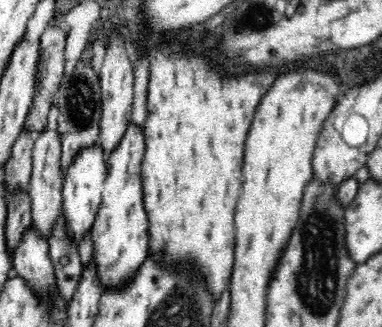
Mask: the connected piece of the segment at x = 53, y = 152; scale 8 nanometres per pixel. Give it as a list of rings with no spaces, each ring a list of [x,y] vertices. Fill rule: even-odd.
[[[53,125],[48,126],[48,129],[38,135],[33,146],[32,158],[33,167],[28,190],[32,219],[31,228],[40,234],[40,237],[47,243],[57,218],[62,215],[63,208],[64,177],[62,177],[60,165],[60,139],[58,139],[58,131]]]

